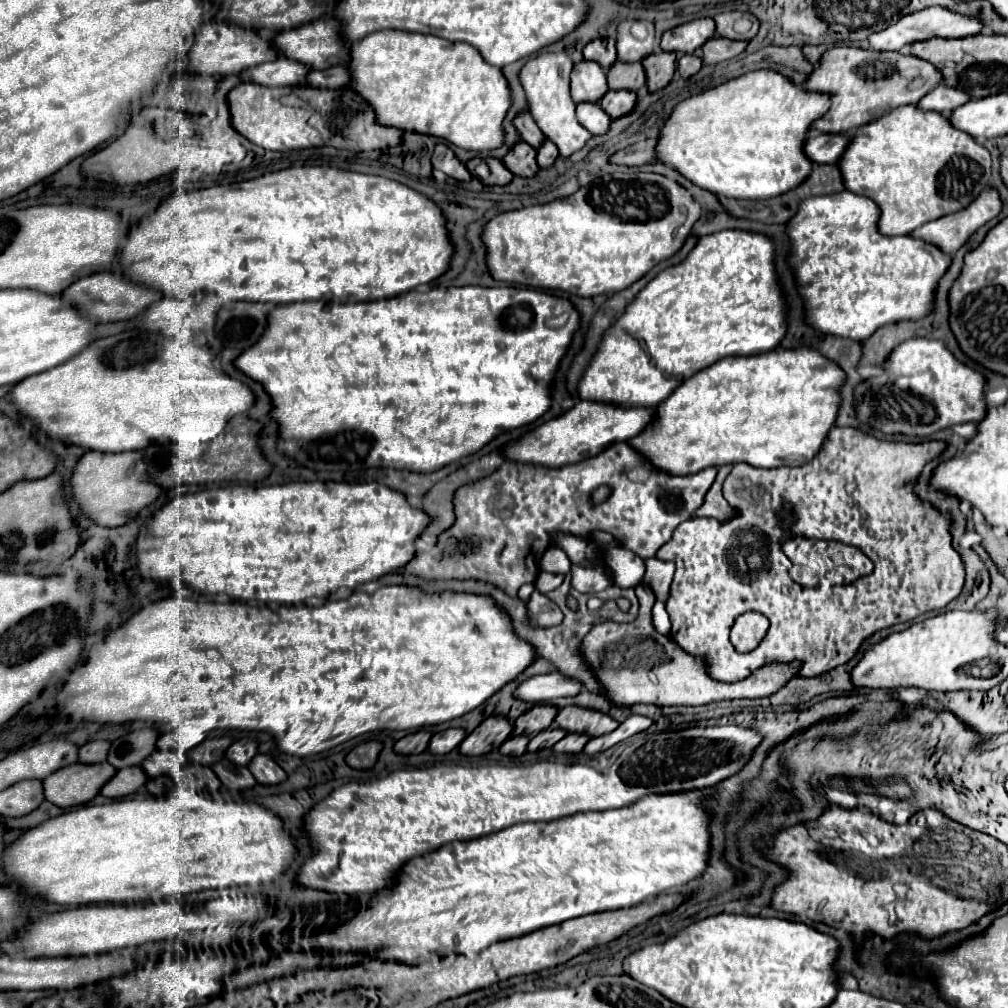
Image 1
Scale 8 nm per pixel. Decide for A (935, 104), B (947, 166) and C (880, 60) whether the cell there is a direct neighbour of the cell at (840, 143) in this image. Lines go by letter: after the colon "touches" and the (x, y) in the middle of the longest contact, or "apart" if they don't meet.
A: apart
B: touches (844, 149)
C: touches (835, 133)

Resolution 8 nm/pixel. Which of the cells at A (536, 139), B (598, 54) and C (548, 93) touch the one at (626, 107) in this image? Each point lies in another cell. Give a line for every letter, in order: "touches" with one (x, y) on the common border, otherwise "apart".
A: apart
B: apart
C: apart

